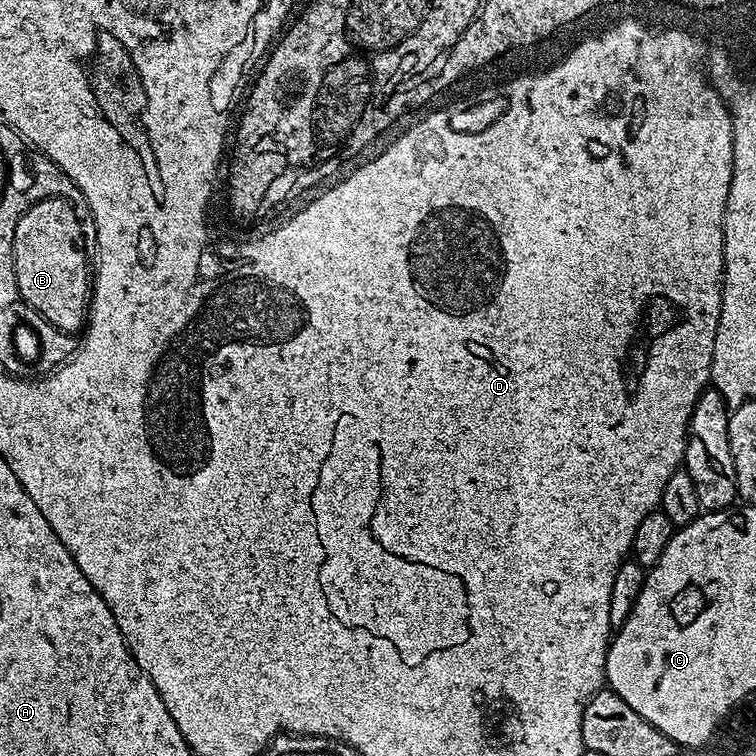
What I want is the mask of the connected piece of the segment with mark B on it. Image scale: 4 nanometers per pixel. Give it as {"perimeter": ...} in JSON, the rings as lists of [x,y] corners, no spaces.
{"perimeter":[[[68,198],[35,207],[19,225],[14,241],[14,270],[22,300],[41,319],[69,334],[83,329],[90,296],[90,270],[82,250],[84,232],[74,204]]]}

